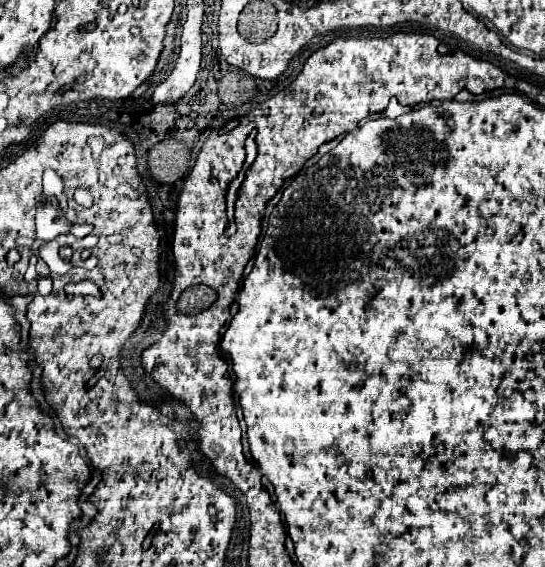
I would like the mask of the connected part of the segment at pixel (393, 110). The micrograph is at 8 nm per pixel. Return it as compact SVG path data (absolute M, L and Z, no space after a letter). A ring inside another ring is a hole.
M392 98L389 102L388 108L380 114L377 114L376 116L386 116L389 118L396 118L402 114L408 113L412 108L408 106L402 106L396 98Z

